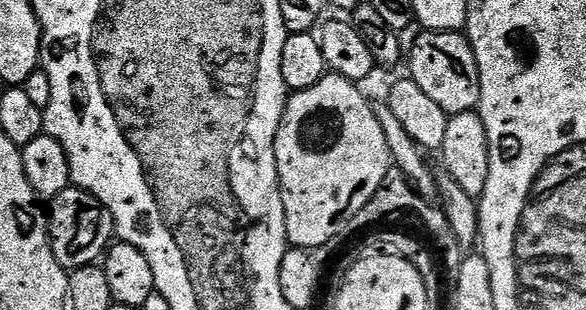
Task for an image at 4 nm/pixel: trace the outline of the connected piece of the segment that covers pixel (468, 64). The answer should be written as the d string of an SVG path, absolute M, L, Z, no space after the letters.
M429 32L419 33L421 36L412 44L412 57L408 60L410 79L418 82L418 87L427 94L449 116L457 116L463 112L471 112L480 106L480 75L478 62L474 58L474 50L464 32Z

